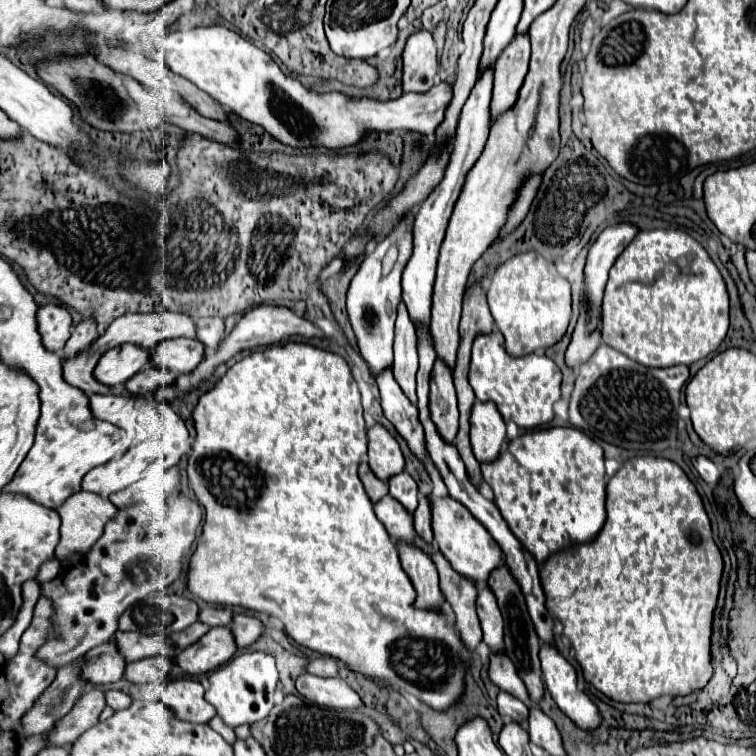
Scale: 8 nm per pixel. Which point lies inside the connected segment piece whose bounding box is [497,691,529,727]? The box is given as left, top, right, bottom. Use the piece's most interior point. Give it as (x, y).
(507, 704)

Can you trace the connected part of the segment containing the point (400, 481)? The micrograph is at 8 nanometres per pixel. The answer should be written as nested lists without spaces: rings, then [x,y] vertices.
[[[399,473],[389,479],[389,493],[409,511],[413,513],[417,507],[417,483],[411,479],[409,473]]]

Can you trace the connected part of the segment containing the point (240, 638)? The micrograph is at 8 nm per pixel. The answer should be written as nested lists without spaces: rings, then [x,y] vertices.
[[[235,615],[233,617],[233,635],[237,641],[237,647],[249,647],[263,635],[263,623],[257,617],[249,615]]]

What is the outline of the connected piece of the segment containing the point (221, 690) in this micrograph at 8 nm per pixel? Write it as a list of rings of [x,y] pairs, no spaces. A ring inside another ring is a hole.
[[[243,653],[209,675],[209,689],[205,693],[207,703],[217,709],[217,715],[229,725],[251,725],[263,721],[273,707],[273,693],[277,685],[275,659],[267,653]]]

